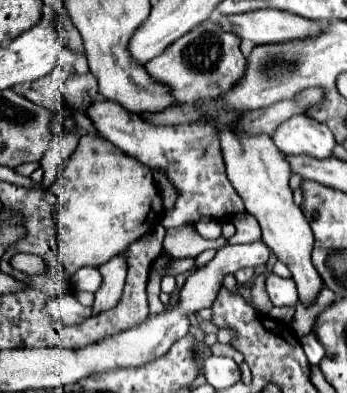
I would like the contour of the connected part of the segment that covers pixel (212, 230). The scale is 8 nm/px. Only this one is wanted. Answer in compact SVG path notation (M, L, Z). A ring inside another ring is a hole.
M201 218L197 222L197 232L203 238L219 238L221 236L221 224L217 220L209 220L209 218Z

